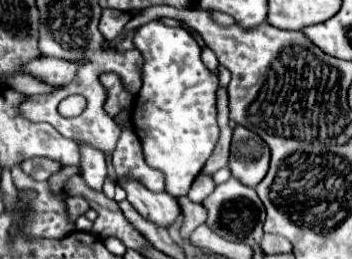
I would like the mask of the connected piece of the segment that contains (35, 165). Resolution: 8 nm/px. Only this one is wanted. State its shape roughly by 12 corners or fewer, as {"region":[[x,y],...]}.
{"region":[[32,157],[22,163],[22,171],[36,181],[46,181],[60,171],[52,159]]}

